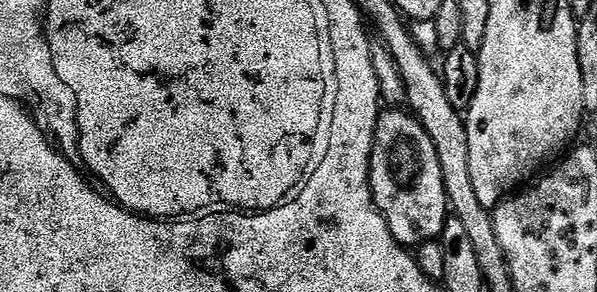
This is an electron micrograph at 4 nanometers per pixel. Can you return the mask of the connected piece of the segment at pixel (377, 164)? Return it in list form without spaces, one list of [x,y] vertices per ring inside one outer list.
[[[384,109],[376,119],[376,132],[372,142],[372,168],[368,174],[372,187],[372,202],[386,221],[390,233],[401,247],[415,249],[431,239],[439,240],[444,222],[450,217],[448,194],[444,188],[442,165],[438,165],[438,149],[420,120],[407,109]]]

